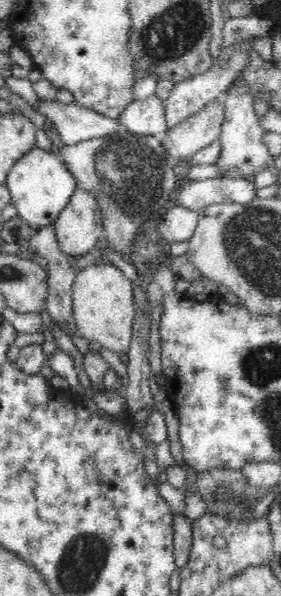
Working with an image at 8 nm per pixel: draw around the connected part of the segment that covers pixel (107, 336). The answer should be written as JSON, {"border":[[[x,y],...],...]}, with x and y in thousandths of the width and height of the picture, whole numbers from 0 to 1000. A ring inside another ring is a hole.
{"border":[[[324,443],[278,453],[256,485],[256,523],[260,540],[278,550],[270,562],[288,562],[313,572],[345,572],[367,586],[413,589],[420,594],[459,589],[480,527],[477,487],[470,473],[406,443]]]}

